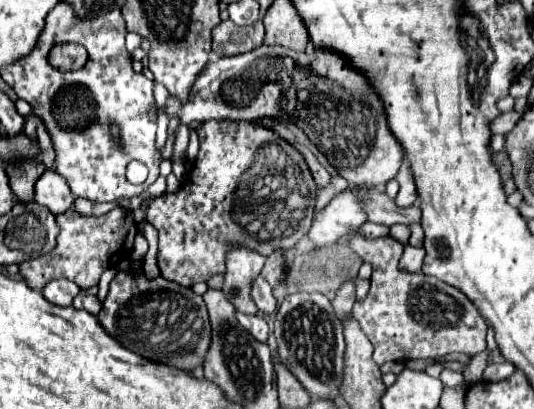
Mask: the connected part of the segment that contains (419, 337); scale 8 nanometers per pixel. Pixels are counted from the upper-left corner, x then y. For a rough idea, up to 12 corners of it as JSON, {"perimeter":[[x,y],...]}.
{"perimeter":[[349,236],[373,266],[353,318],[379,366],[485,350],[461,290],[401,272],[401,242]]}

